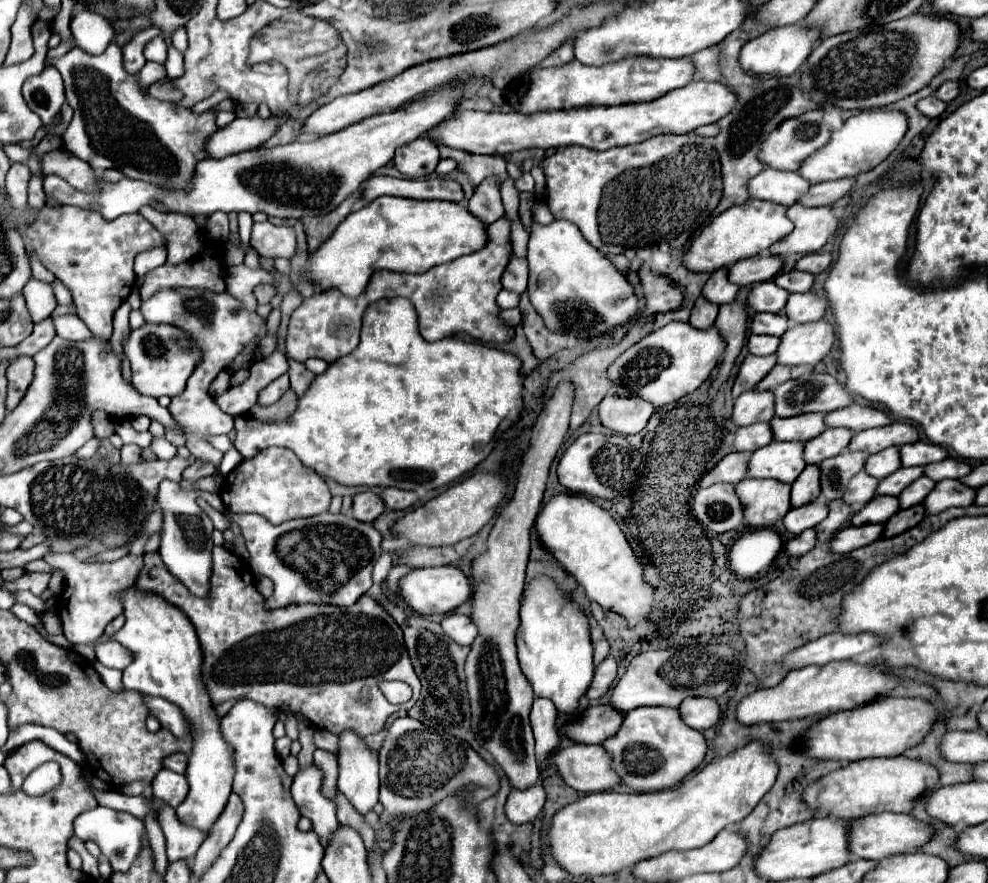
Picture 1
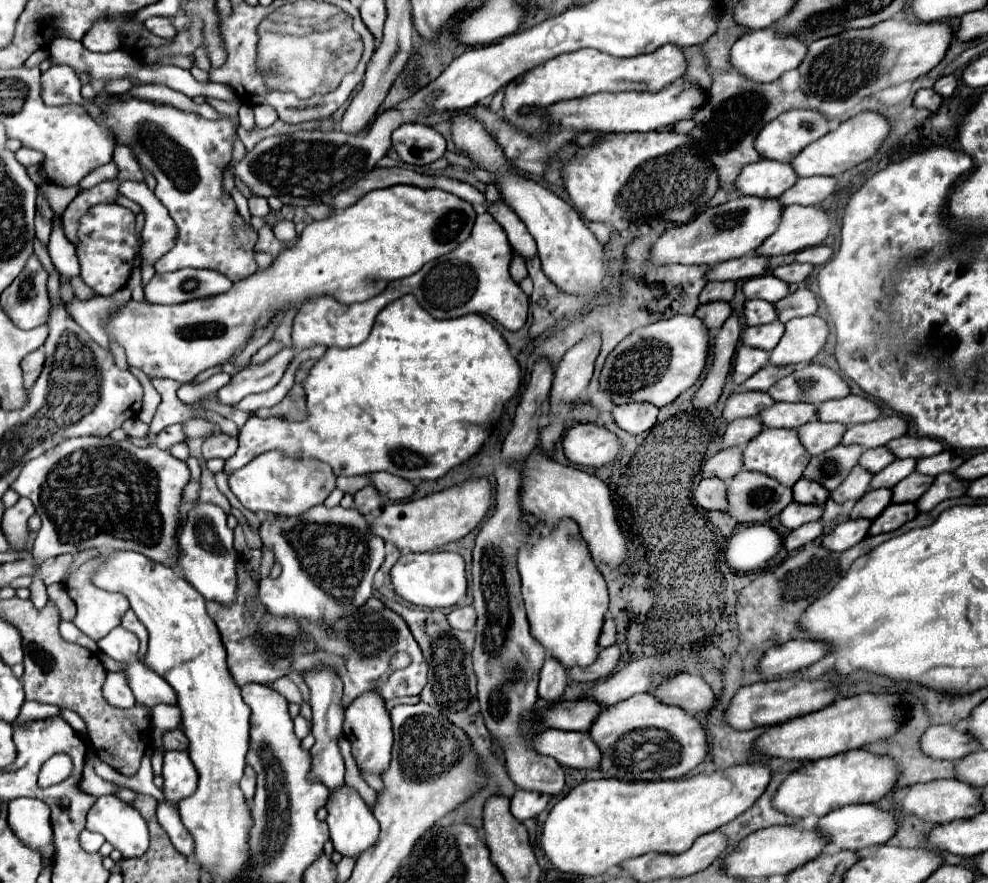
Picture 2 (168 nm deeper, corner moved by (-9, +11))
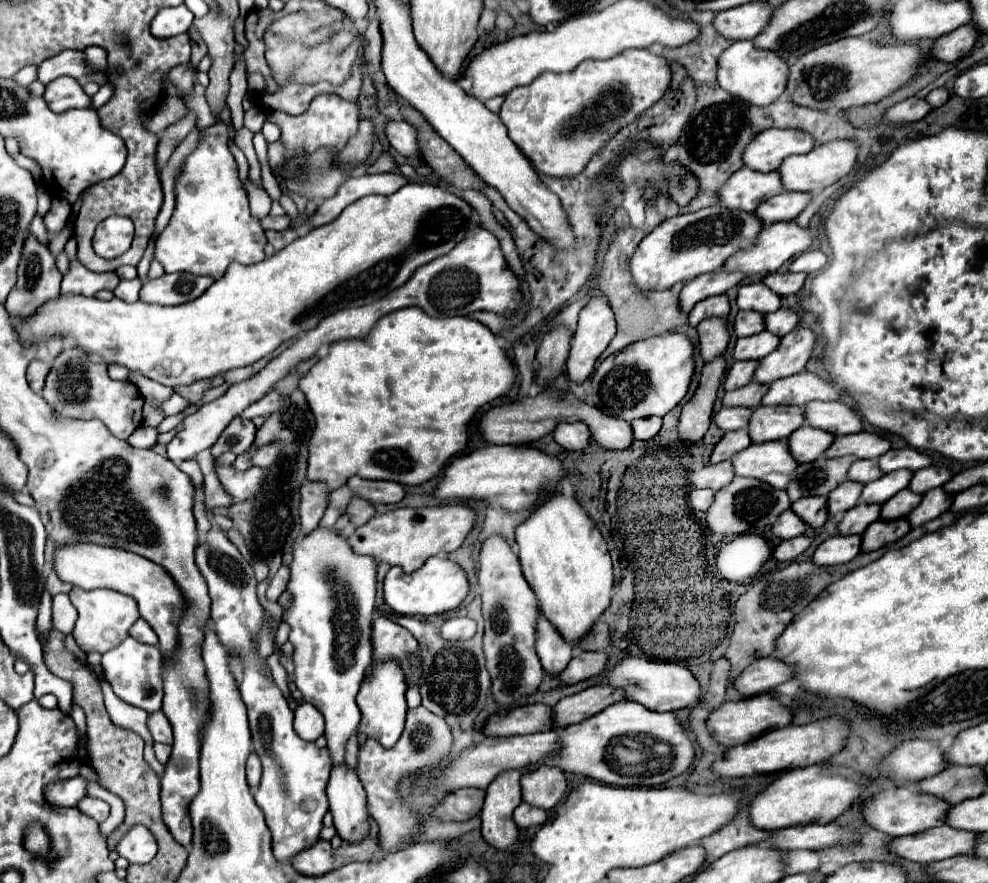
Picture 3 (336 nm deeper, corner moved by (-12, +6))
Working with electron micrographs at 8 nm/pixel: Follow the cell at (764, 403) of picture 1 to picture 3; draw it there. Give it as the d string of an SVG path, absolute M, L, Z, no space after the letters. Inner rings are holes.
M720 408L712 420L720 430L730 432L730 430L746 428L750 414L752 414L752 408Z

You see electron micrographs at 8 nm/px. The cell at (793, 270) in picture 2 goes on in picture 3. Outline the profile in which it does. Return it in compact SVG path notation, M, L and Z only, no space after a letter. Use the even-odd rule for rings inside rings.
M786 272L786 274L768 274L764 276L764 284L776 292L778 296L790 296L790 294L796 294L802 286L804 286L804 280L806 280L806 274L800 272L800 274L792 274L792 272Z

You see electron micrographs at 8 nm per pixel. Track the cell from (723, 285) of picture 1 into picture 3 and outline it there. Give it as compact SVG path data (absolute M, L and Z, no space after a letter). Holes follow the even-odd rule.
M722 294L722 296L710 296L702 302L698 302L692 312L688 314L688 324L692 328L696 328L702 320L706 318L726 318L730 312L730 304L728 304L728 296Z

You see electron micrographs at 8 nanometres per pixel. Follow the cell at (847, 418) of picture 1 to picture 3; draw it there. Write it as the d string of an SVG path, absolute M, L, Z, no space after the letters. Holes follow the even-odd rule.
M808 402L804 406L806 424L834 436L856 434L862 430L860 416L844 402Z

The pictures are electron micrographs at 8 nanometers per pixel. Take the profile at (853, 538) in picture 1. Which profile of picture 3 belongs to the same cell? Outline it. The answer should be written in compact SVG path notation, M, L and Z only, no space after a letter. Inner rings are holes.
M832 536L814 552L816 566L834 566L850 562L860 552L860 536Z

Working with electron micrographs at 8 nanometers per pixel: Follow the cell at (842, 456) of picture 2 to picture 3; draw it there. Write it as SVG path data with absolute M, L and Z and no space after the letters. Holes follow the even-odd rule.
M822 456L814 462L800 464L786 488L790 500L796 502L802 496L828 496L830 490L846 480L848 468L854 460L854 456L842 456L832 460Z

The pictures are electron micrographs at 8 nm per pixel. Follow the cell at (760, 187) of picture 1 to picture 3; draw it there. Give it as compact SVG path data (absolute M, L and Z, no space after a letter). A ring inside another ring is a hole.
M740 168L720 186L718 200L722 206L732 210L754 212L754 206L758 206L758 202L764 202L766 198L780 192L782 182L778 182L778 172L762 174L758 170Z

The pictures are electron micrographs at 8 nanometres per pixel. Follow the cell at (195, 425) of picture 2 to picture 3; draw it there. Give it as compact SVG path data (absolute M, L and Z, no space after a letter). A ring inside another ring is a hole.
M268 392L264 398L260 398L258 402L254 402L248 410L244 410L240 416L248 416L248 418L256 418L256 416L268 416L268 414L272 414L276 408L278 408L278 404L280 404L280 394L278 392Z

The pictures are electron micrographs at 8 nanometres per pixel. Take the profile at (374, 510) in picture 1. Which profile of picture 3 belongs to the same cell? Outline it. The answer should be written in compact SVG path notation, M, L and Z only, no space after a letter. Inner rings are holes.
M354 496L354 498L350 500L350 504L346 506L346 514L350 516L350 522L352 522L354 526L362 526L362 524L366 524L366 522L376 514L376 510L374 510L374 506L372 506L370 502L366 502L364 498Z

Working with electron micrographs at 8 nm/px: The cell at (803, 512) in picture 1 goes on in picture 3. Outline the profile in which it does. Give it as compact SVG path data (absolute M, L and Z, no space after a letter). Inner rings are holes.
M786 510L778 516L778 520L772 524L772 534L782 538L782 540L788 540L788 538L794 538L794 536L802 536L806 530L804 522L792 512L792 510Z

